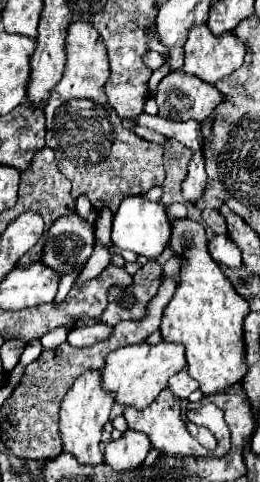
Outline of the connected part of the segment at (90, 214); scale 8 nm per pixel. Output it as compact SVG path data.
M80 196L80 198L76 200L76 214L84 216L84 220L88 220L88 224L94 224L94 222L96 222L96 210L92 208L90 200L84 198L84 196Z

